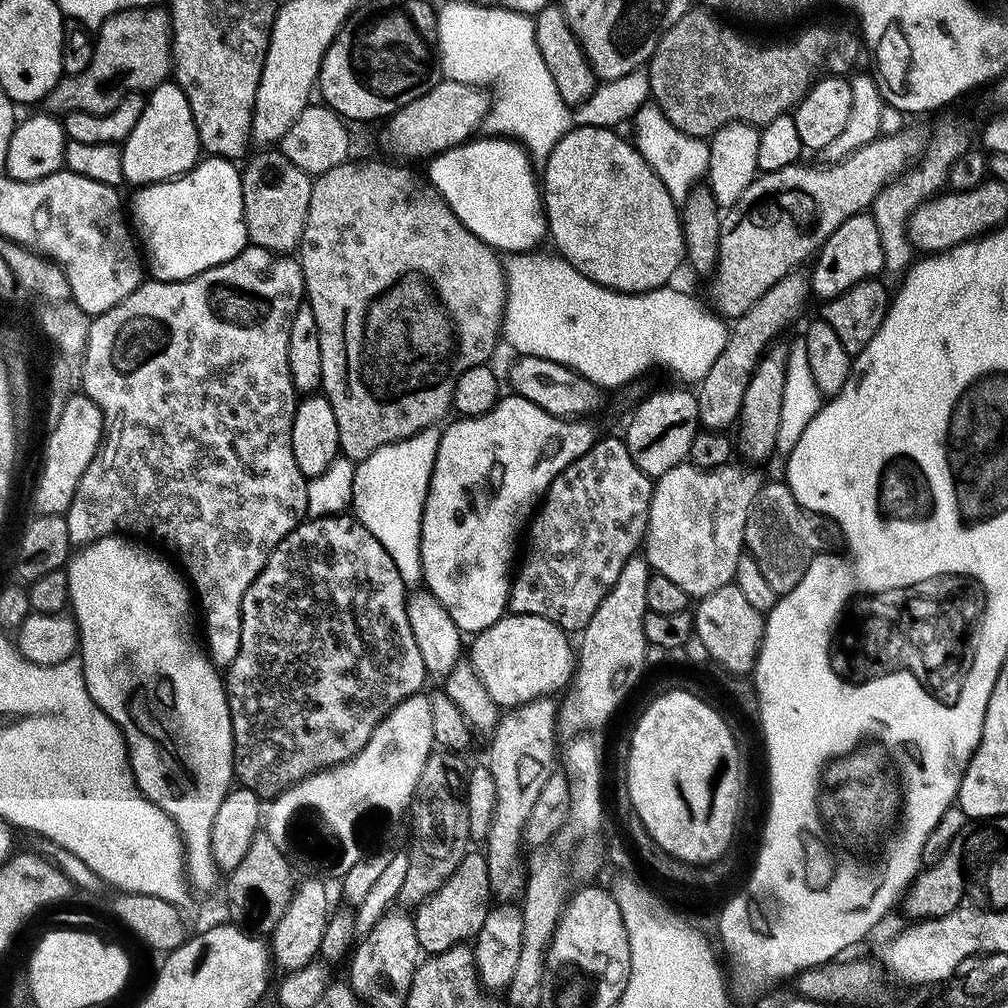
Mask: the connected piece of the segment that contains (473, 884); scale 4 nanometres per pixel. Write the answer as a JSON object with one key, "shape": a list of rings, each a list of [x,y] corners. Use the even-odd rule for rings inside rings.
{"shape":[[[469,851],[464,861],[454,870],[454,874],[439,888],[434,895],[429,896],[419,905],[414,916],[414,930],[418,934],[418,942],[425,953],[435,954],[445,952],[455,944],[463,944],[475,937],[479,928],[486,920],[494,897],[492,887],[488,884],[488,862],[483,851]]]}

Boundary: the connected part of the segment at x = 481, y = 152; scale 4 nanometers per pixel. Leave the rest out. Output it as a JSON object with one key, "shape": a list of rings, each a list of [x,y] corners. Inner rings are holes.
{"shape":[[[472,138],[456,148],[438,153],[427,161],[427,179],[433,188],[443,196],[454,210],[454,214],[484,244],[496,249],[500,254],[519,254],[541,247],[546,240],[548,217],[542,214],[542,188],[538,176],[532,173],[533,161],[529,153],[516,140],[511,138]]]}

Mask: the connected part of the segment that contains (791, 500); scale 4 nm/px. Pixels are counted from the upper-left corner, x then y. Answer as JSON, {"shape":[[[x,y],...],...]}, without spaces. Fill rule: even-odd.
{"shape":[[[765,483],[757,494],[746,518],[744,546],[747,555],[752,556],[754,562],[758,562],[758,570],[762,570],[766,583],[777,594],[794,590],[794,586],[802,582],[806,570],[812,565],[812,559],[821,555],[823,548],[820,547],[824,540],[820,537],[819,522],[821,523],[813,513],[796,501],[787,483]]]}

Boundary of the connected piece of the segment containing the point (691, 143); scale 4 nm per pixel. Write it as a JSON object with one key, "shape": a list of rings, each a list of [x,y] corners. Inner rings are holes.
{"shape":[[[654,102],[645,103],[637,111],[632,120],[633,124],[635,130],[632,134],[632,141],[636,149],[658,174],[662,184],[669,190],[672,200],[682,204],[692,189],[697,187],[707,175],[710,158],[709,143],[703,137],[690,136],[678,130]]]}

